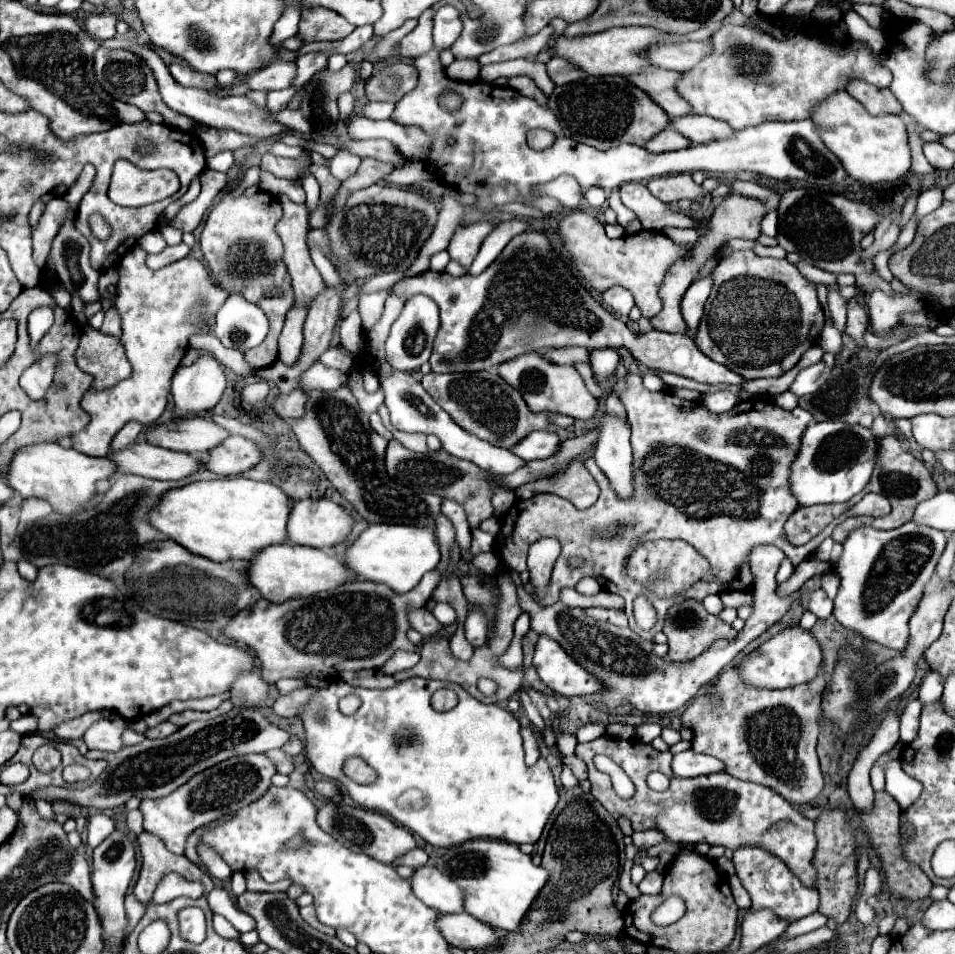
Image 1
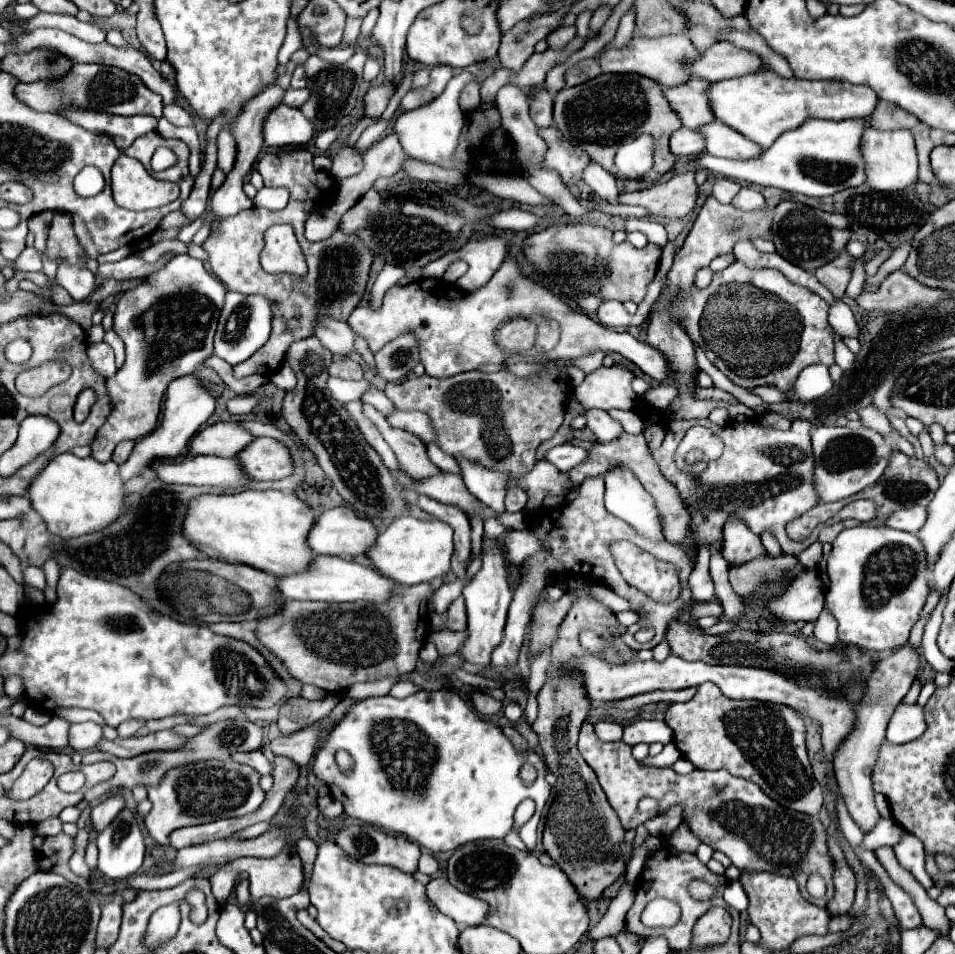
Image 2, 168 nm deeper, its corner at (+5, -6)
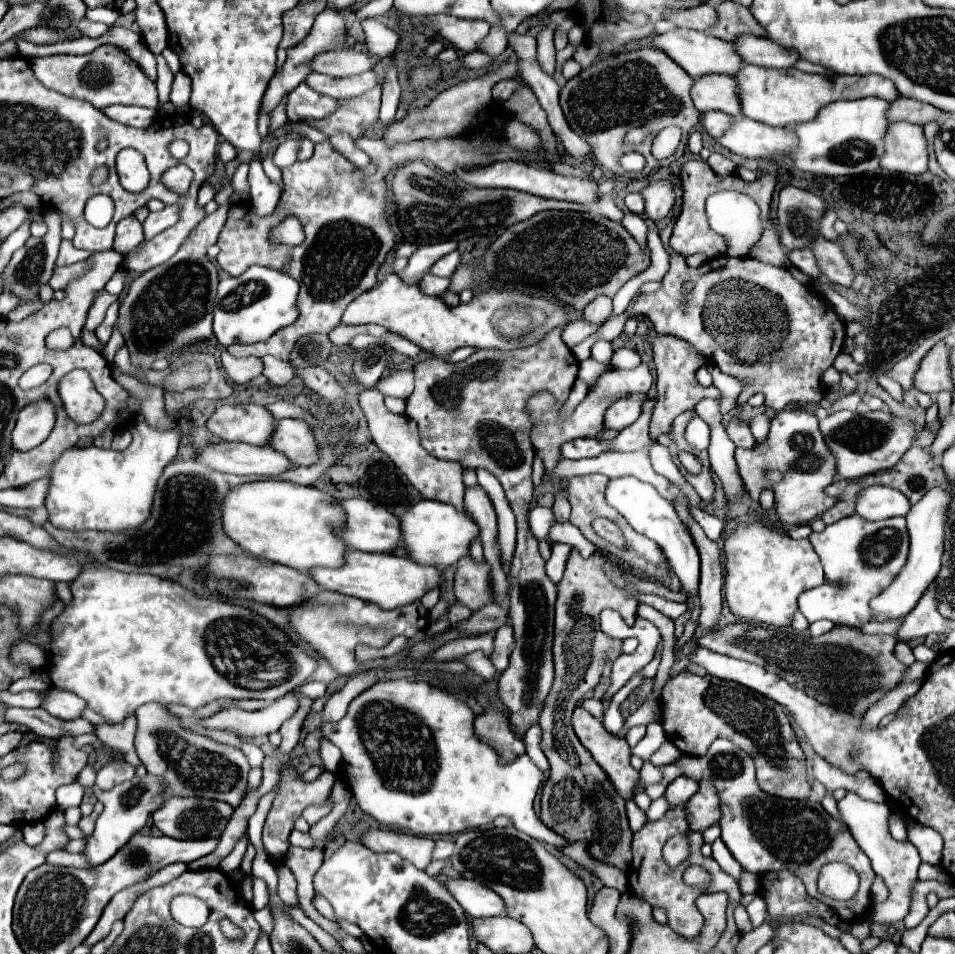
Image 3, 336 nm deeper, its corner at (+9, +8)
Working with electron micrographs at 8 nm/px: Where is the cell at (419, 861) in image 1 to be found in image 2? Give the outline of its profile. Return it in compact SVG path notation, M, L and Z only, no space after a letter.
M421 855L421 859L419 859L419 871L421 871L421 873L427 873L427 875L433 875L433 873L437 871L437 861L435 861L435 857L431 857L431 855Z

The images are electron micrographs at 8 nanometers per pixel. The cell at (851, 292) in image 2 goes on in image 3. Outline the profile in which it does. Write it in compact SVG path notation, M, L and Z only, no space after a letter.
M827 209L825 211L825 215L823 215L823 219L821 219L821 233L829 239L829 241L837 241L837 231L833 229L833 223L835 223L835 219L837 219L837 215L835 215L835 211L833 209Z

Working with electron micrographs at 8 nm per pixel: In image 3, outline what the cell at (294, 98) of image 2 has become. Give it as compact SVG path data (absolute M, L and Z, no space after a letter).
M365 71L361 75L355 77L347 77L347 79L335 79L329 75L321 75L321 73L311 73L311 77L307 77L307 85L311 85L315 91L335 97L335 99L345 99L345 97L359 97L367 91L371 91L373 87L379 85L379 77L375 71Z

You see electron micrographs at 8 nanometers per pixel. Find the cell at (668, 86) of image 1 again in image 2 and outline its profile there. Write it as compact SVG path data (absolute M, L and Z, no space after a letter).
M689 79L677 87L667 87L663 91L671 109L681 119L683 127L699 129L701 125L707 125L715 119L711 115L711 109L707 107L707 97L705 97L707 87L709 83L703 79Z

